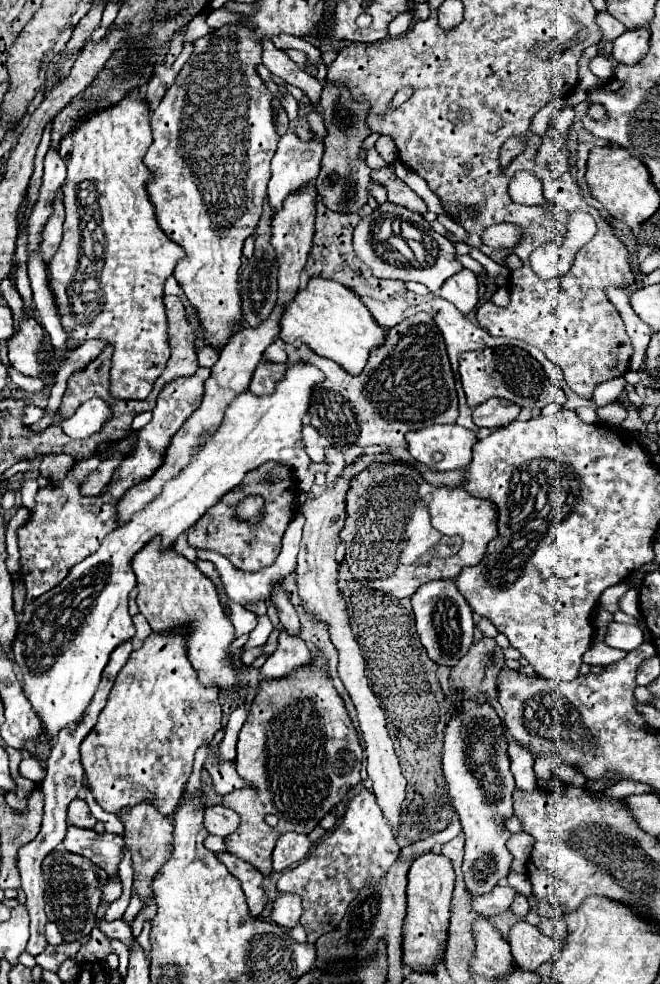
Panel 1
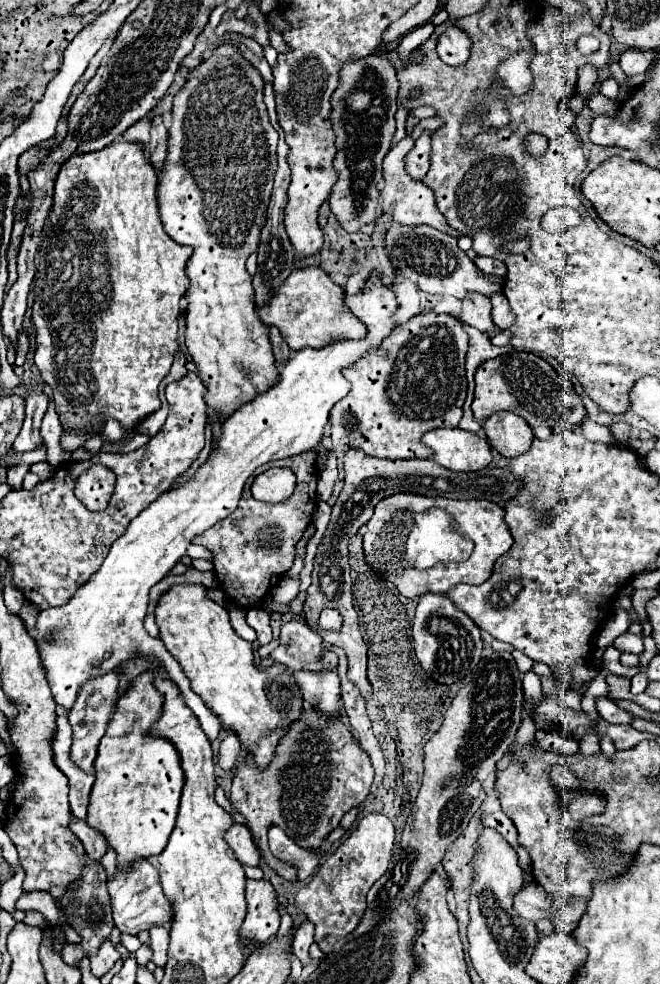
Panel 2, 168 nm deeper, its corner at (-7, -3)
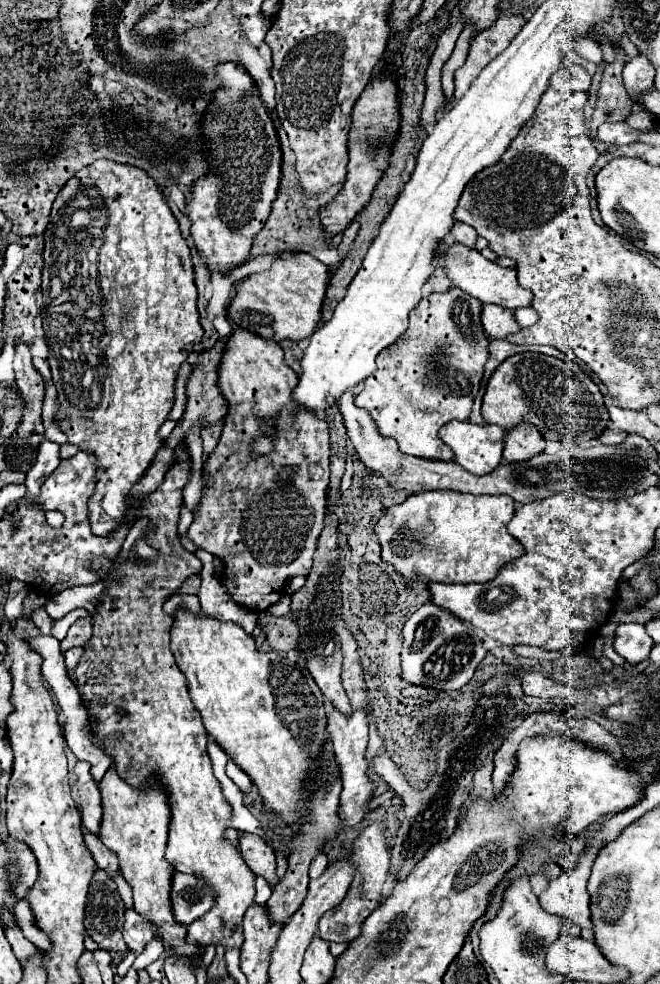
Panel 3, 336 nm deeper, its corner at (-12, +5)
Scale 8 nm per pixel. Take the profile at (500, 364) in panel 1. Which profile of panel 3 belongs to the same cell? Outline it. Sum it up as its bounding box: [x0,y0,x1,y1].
[482,353,608,443]

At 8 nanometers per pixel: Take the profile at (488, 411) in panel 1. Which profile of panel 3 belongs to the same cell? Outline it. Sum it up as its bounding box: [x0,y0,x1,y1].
[504,423,544,463]

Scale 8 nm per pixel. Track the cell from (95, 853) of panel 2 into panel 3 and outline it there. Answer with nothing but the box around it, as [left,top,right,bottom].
[84,831,118,877]

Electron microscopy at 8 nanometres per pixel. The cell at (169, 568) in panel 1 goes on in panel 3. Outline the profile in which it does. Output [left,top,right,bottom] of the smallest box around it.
[172,607,326,825]

